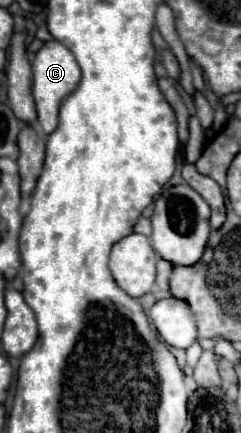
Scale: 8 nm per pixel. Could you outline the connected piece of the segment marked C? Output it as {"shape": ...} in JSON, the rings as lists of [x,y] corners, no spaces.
{"shape":[[[48,40],[36,52],[32,60],[32,72],[34,72],[34,100],[36,100],[36,110],[38,110],[38,124],[44,130],[44,134],[50,134],[56,130],[56,124],[58,124],[60,102],[80,82],[80,68],[76,64],[76,58],[64,44],[60,44],[58,40]]]}

